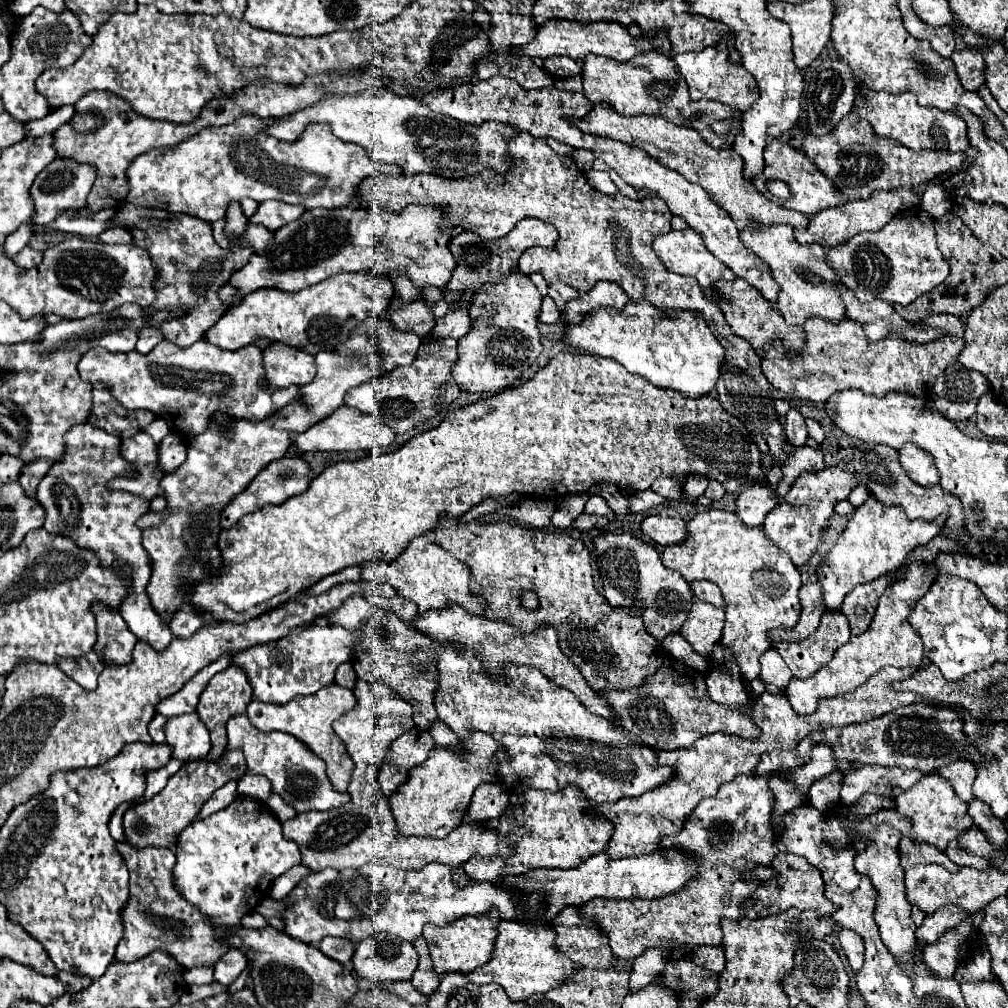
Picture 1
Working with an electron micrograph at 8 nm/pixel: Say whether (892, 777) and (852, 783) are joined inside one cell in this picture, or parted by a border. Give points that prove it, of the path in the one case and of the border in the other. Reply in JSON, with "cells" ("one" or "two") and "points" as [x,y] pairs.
{"cells":"one","points":[[878,772]]}

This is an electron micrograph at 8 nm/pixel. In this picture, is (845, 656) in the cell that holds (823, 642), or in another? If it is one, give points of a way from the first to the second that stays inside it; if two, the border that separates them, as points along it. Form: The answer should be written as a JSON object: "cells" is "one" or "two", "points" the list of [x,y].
{"cells":"two","points":[[793,677],[805,679],[815,674],[823,664],[831,661],[833,654],[841,646],[847,644],[851,639],[851,635]]}

